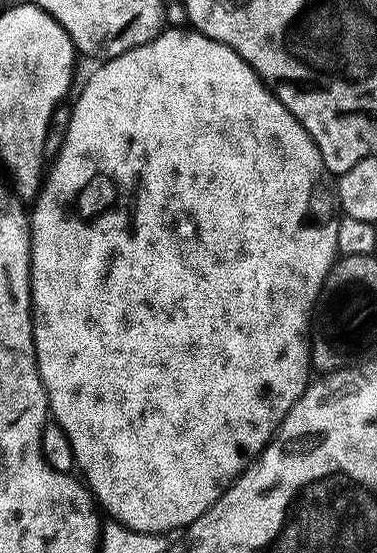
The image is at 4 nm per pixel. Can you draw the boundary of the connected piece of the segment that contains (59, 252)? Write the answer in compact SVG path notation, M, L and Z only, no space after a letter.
M178 27L173 30L174 37L168 32L161 32L148 43L136 47L132 51L124 51L124 55L112 57L101 62L102 65L86 81L82 90L79 88L78 102L70 109L70 122L66 137L66 146L59 151L58 158L53 160L52 166L45 174L42 182L42 192L38 194L29 212L30 219L30 304L34 314L34 346L36 347L36 359L38 370L42 376L42 382L46 388L46 397L50 401L50 413L53 420L60 427L64 427L64 435L68 435L68 443L72 443L74 463L81 480L88 486L91 494L96 498L97 504L110 512L109 516L126 525L137 533L152 533L155 535L170 535L173 529L185 530L216 499L220 499L227 485L233 483L248 466L250 462L270 444L275 431L280 423L288 415L288 411L300 399L300 395L311 384L312 366L310 364L310 338L308 336L312 328L312 314L318 304L318 296L322 290L322 284L327 274L330 273L336 258L339 256L336 247L336 227L339 214L336 212L336 193L326 184L331 184L331 174L326 172L324 159L320 159L320 151L304 131L304 127L280 103L280 99L271 89L262 82L262 78L236 51L232 51L227 45L216 43L216 39L208 39L203 33L199 33L190 27Z

